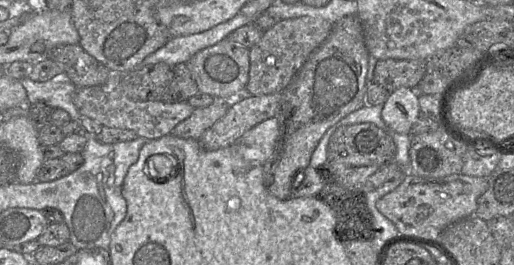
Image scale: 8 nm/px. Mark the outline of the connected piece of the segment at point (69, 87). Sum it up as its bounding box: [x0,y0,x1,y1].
[20,76,81,120]

